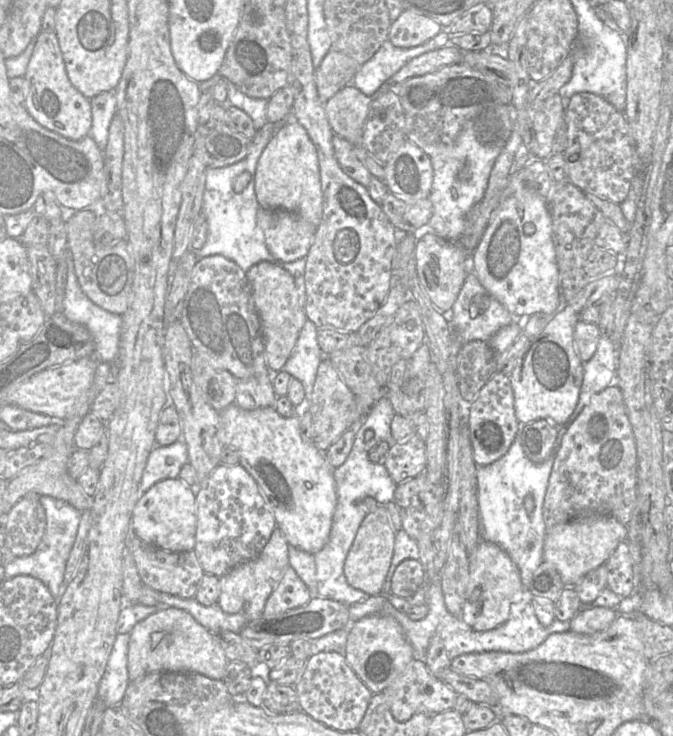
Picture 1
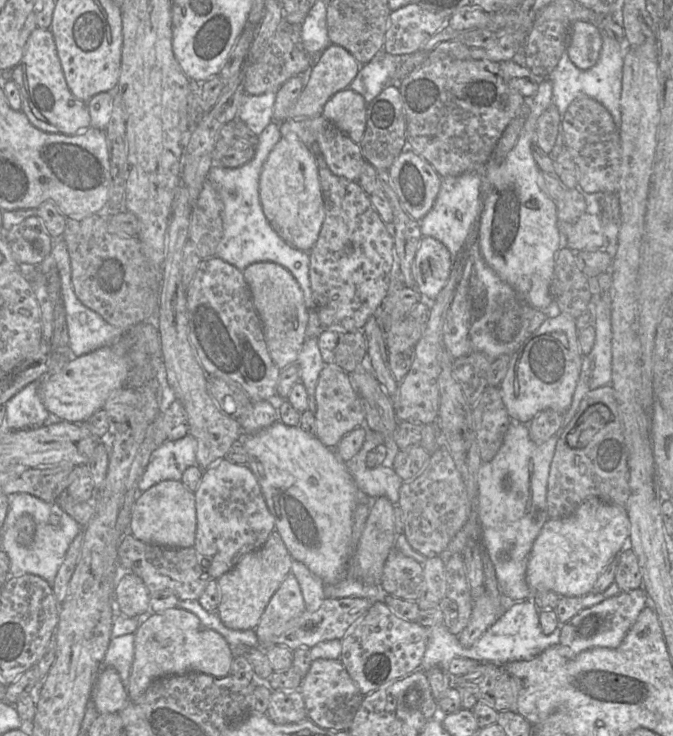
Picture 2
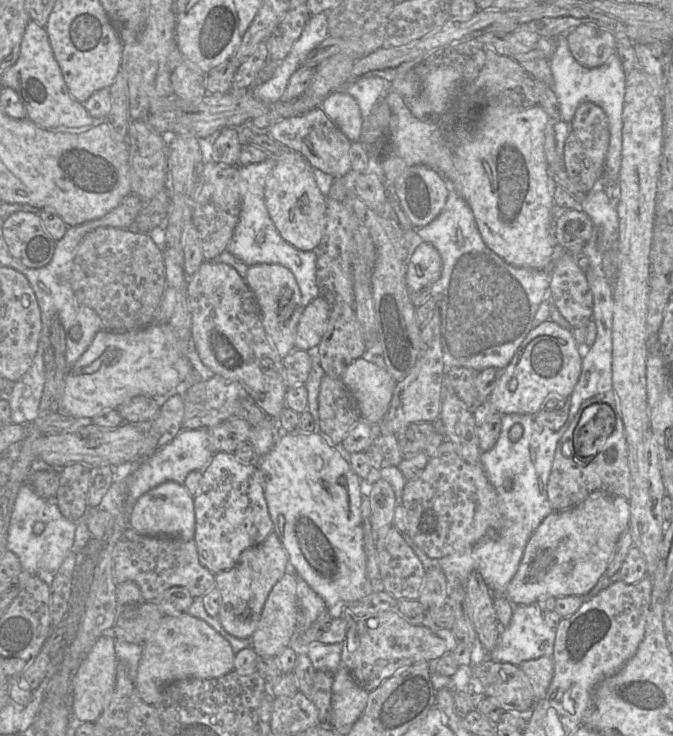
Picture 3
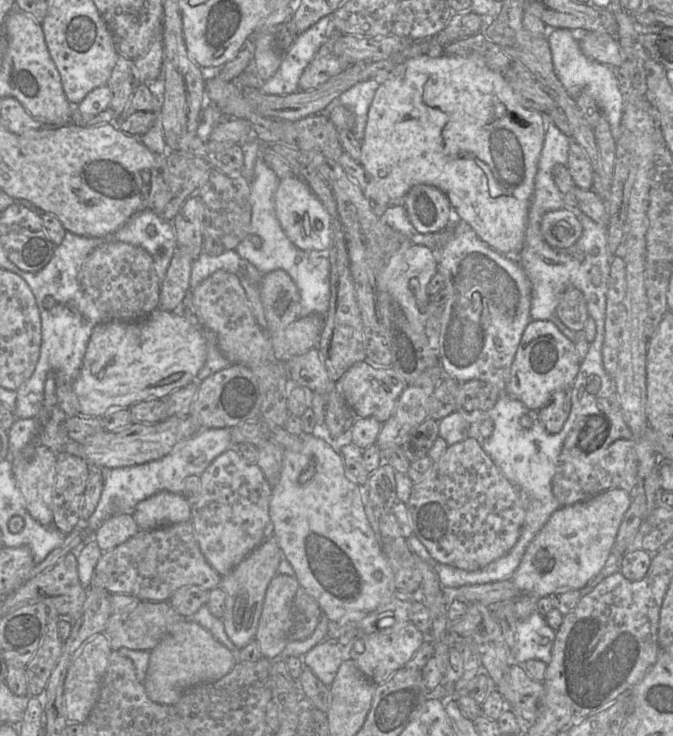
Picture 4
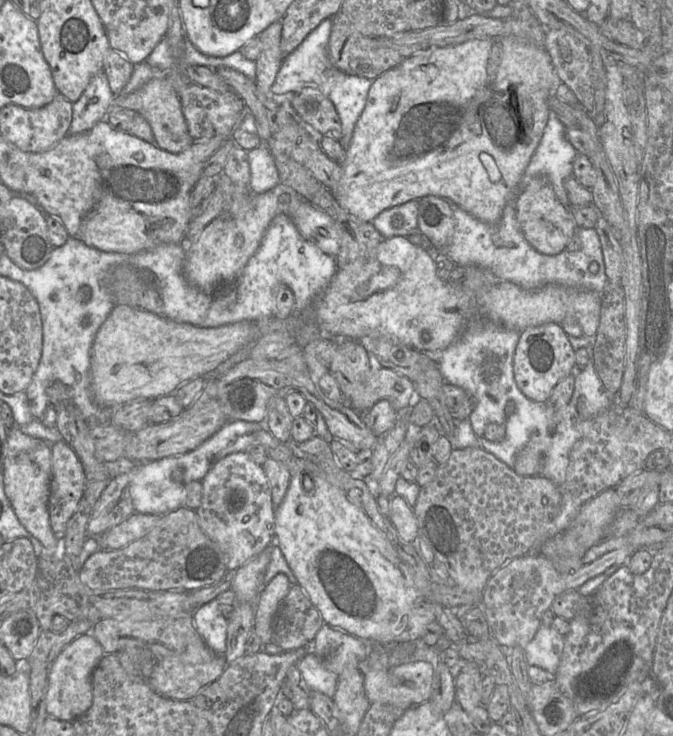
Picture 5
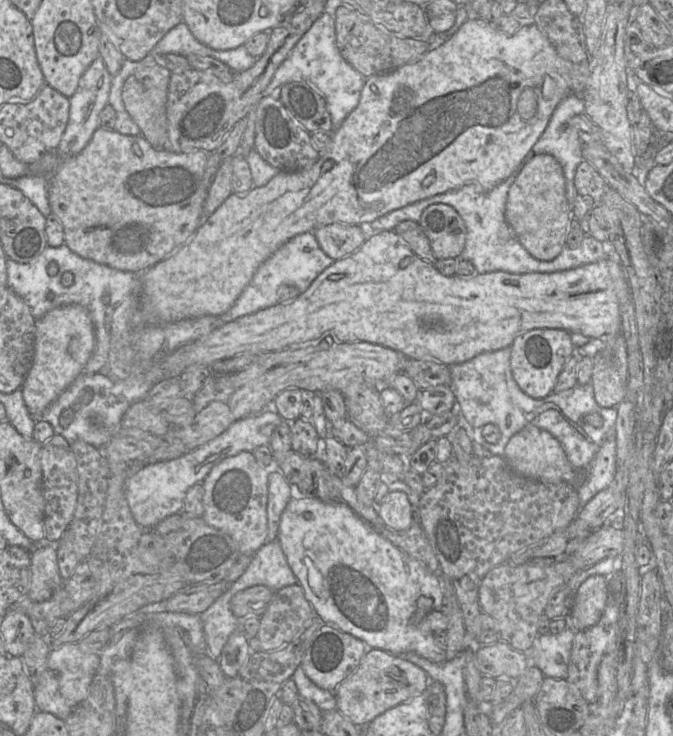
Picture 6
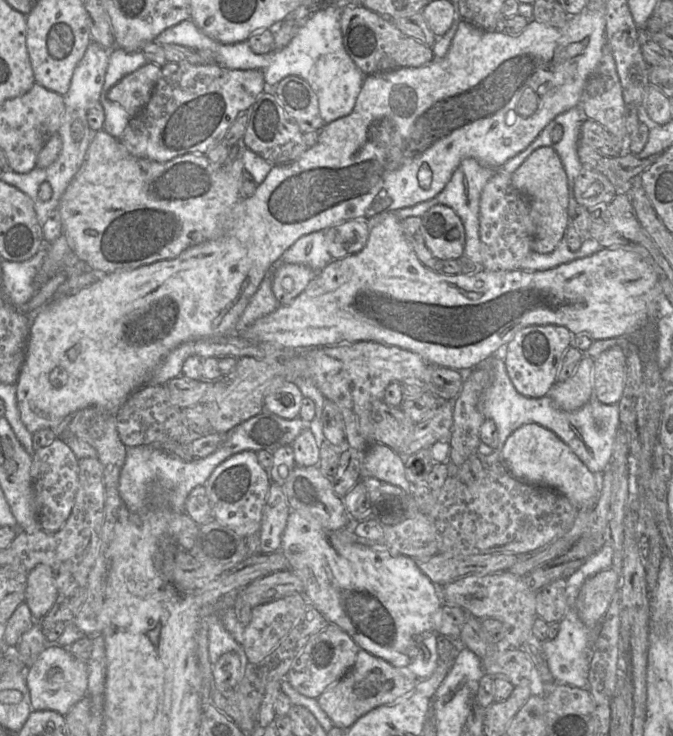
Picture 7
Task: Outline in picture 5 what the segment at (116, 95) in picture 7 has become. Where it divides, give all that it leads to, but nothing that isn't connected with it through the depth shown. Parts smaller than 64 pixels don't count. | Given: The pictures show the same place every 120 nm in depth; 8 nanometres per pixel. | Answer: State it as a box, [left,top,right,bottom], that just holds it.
[123,78,194,153]

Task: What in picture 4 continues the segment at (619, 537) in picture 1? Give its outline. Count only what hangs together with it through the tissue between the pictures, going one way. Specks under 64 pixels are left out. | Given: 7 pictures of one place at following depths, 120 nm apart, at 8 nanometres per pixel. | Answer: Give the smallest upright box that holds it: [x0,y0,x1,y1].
[446,488,631,609]

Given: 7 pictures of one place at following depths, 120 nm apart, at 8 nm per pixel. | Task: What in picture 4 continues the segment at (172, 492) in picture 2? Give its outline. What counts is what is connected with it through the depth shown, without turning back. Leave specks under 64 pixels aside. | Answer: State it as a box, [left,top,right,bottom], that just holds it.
[132,491,191,530]

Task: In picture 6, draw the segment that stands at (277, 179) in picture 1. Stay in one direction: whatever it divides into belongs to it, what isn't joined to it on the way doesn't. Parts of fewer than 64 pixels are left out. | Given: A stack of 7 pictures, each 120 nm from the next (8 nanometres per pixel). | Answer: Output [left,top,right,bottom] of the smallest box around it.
[313,223,369,260]

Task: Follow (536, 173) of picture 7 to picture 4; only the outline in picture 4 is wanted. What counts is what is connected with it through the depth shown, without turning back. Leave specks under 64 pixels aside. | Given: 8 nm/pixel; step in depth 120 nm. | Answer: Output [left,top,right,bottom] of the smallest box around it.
[540,209,582,249]

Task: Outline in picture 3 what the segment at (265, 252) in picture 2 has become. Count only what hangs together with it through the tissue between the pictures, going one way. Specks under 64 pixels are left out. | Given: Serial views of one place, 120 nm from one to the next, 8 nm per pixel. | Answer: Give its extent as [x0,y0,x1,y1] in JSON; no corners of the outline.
[227,156,319,308]

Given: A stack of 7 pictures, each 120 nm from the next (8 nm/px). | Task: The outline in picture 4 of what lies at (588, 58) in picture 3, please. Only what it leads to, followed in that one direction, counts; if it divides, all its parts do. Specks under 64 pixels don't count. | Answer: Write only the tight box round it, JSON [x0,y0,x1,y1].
[578,31,623,68]

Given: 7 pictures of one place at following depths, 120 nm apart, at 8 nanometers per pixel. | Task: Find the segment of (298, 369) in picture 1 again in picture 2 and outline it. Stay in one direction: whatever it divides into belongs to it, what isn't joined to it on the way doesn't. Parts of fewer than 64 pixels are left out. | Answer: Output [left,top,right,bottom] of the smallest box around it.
[296,337,324,415]

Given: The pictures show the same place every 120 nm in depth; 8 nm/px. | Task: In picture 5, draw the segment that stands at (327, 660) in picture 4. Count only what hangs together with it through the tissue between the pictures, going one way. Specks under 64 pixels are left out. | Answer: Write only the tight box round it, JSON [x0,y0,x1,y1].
[297,653,338,699]

